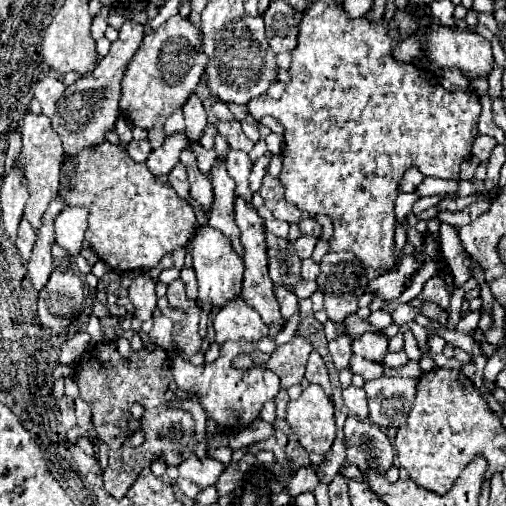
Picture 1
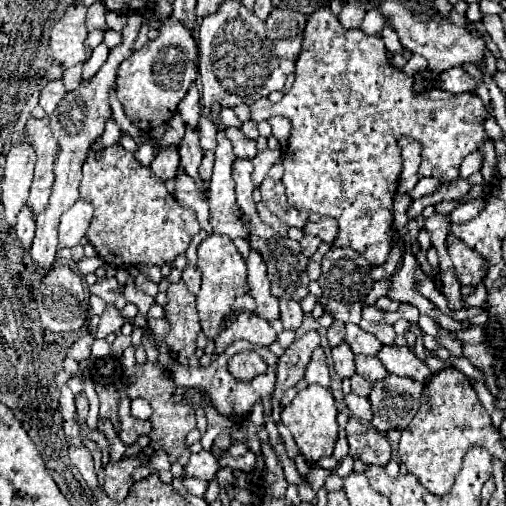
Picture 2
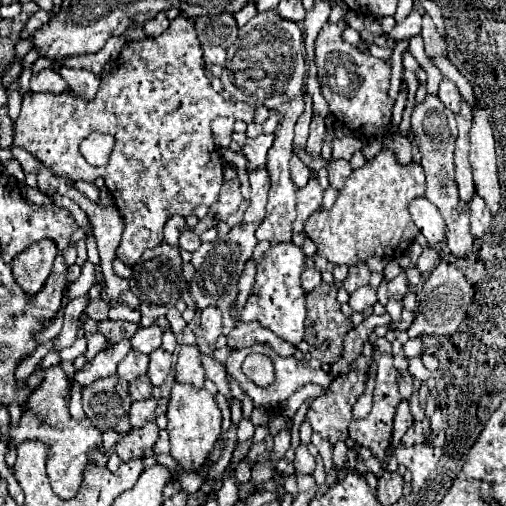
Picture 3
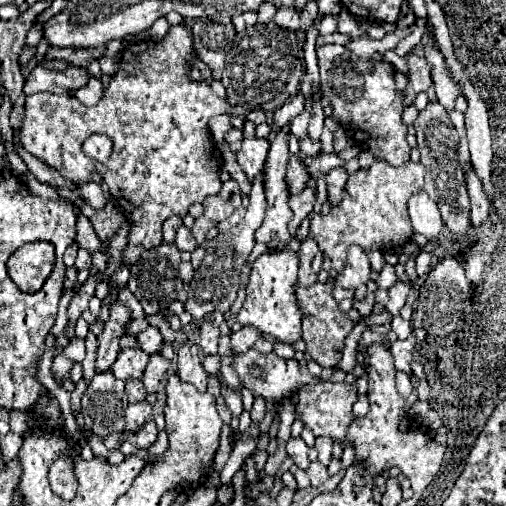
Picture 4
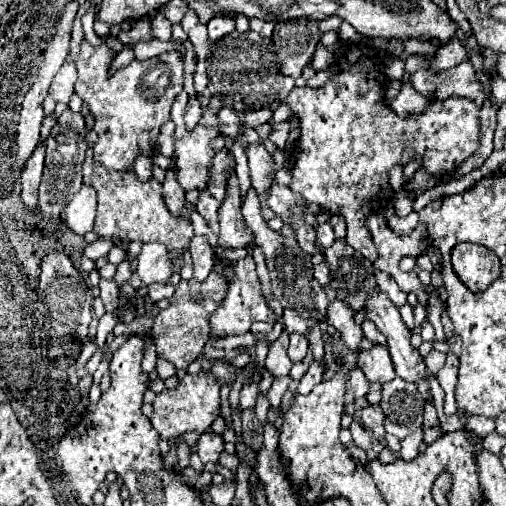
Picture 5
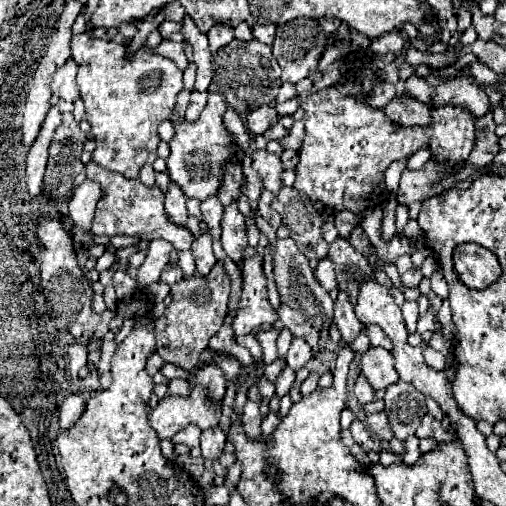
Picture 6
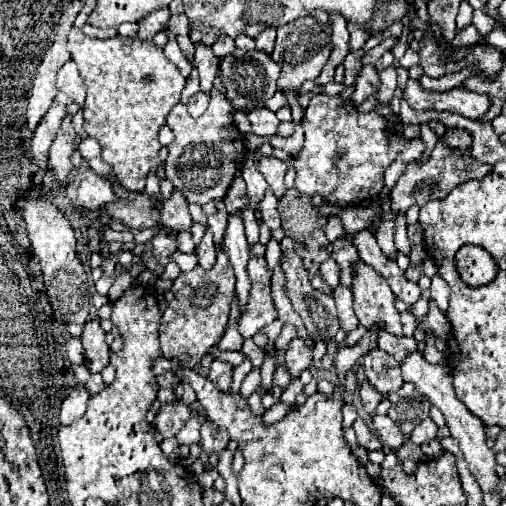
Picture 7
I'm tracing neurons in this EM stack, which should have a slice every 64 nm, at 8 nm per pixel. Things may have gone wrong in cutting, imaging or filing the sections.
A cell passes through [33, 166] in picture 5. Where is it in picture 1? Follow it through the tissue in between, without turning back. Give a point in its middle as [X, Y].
[26, 242]

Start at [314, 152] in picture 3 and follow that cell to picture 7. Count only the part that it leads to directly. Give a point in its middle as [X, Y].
[197, 105]

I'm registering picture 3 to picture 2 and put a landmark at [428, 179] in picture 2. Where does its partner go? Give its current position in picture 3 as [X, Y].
[77, 179]

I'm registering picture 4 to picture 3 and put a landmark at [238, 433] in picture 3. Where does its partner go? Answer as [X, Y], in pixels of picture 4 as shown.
[238, 433]

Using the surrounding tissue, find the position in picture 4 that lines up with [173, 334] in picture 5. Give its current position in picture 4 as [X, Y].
[332, 334]

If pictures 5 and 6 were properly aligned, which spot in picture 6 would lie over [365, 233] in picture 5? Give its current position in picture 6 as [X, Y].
[365, 233]

